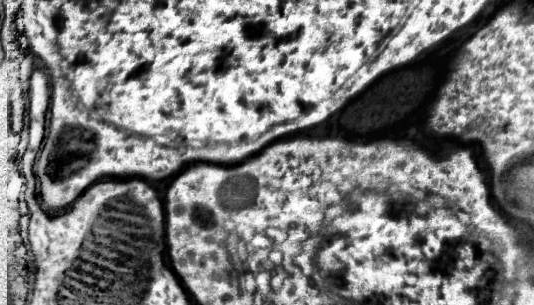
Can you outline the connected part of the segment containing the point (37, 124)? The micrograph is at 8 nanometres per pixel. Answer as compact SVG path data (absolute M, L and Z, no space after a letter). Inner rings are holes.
M34 70L30 76L30 86L28 86L26 96L27 121L28 121L28 148L22 158L21 173L27 179L27 186L32 187L32 192L27 193L26 202L30 212L40 210L36 199L36 178L33 173L33 165L38 155L44 138L46 128L46 112L48 112L48 102L50 102L50 90L48 90L48 76L42 70Z

